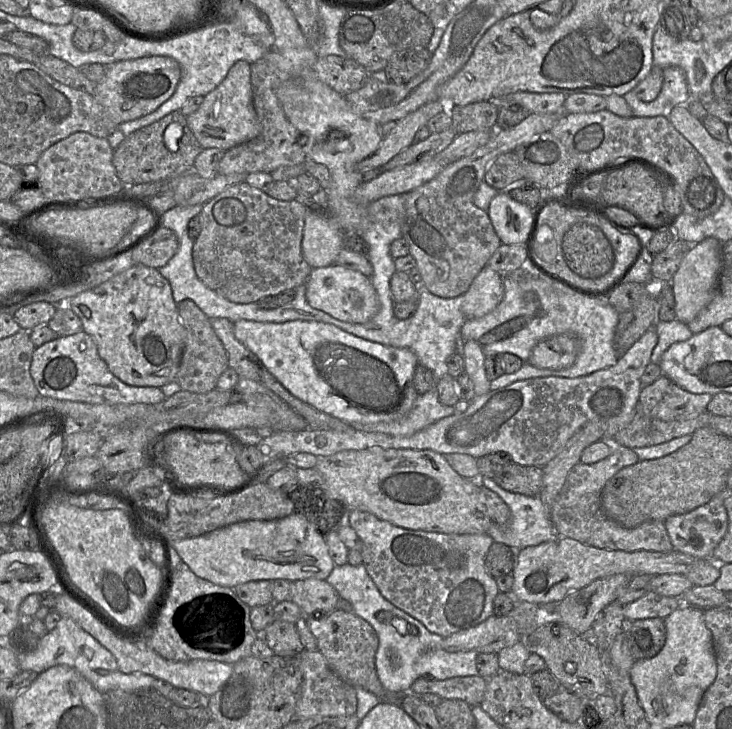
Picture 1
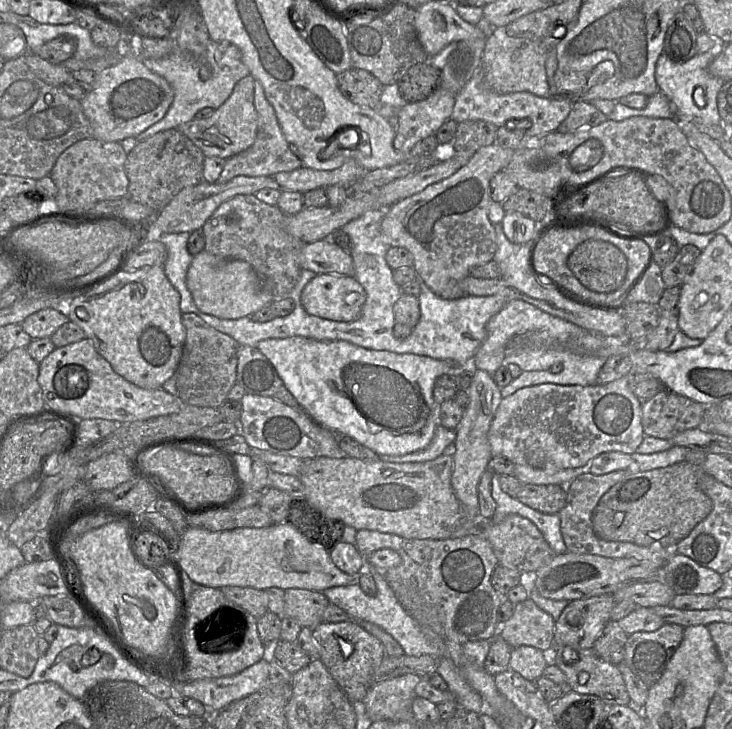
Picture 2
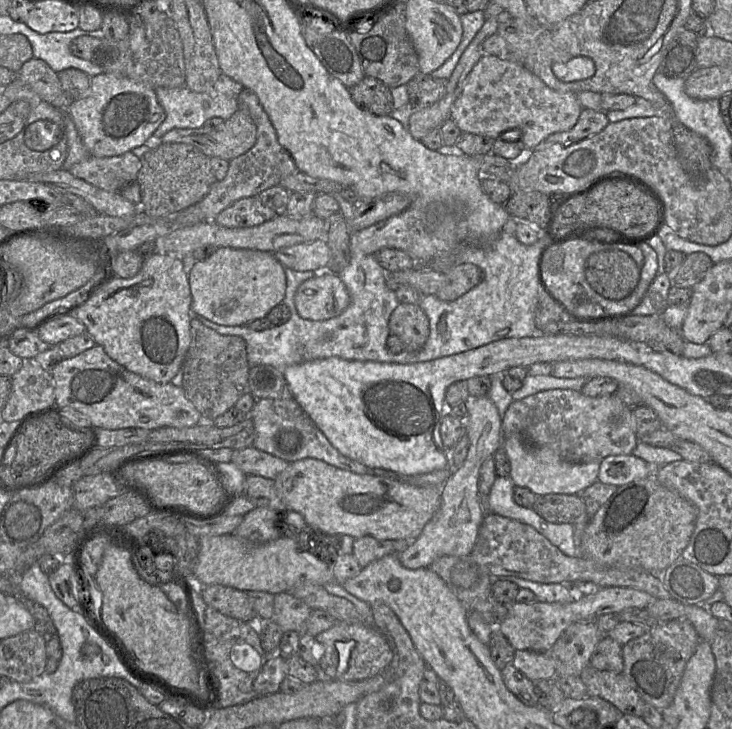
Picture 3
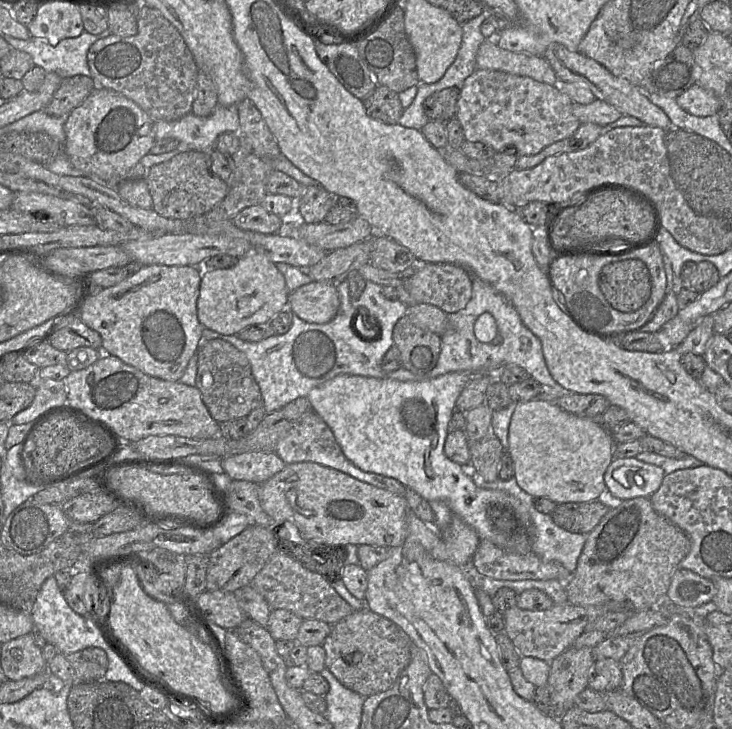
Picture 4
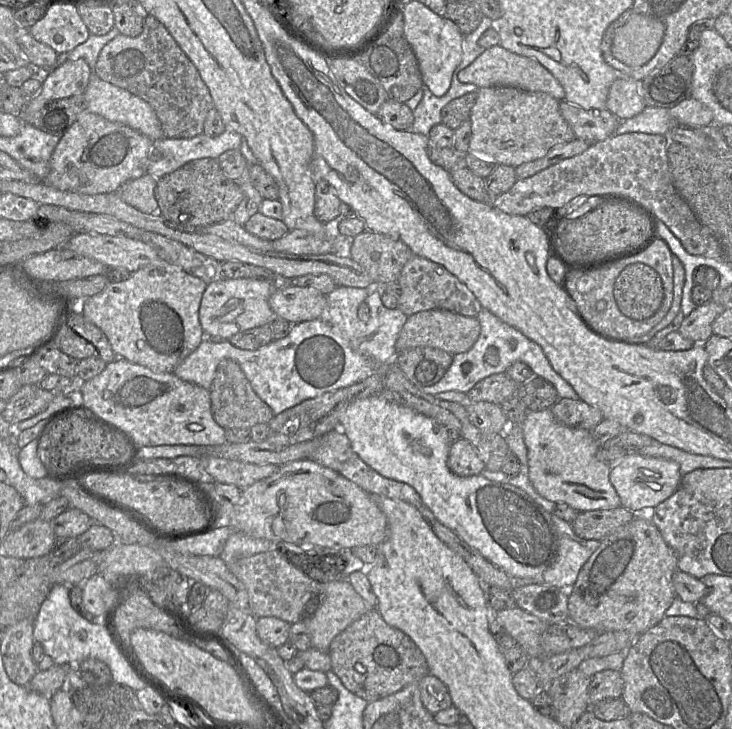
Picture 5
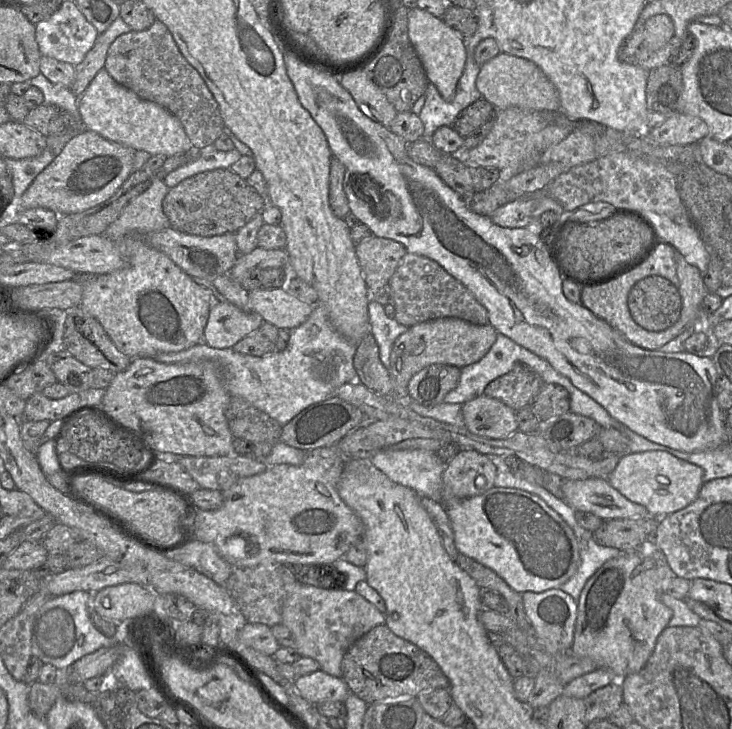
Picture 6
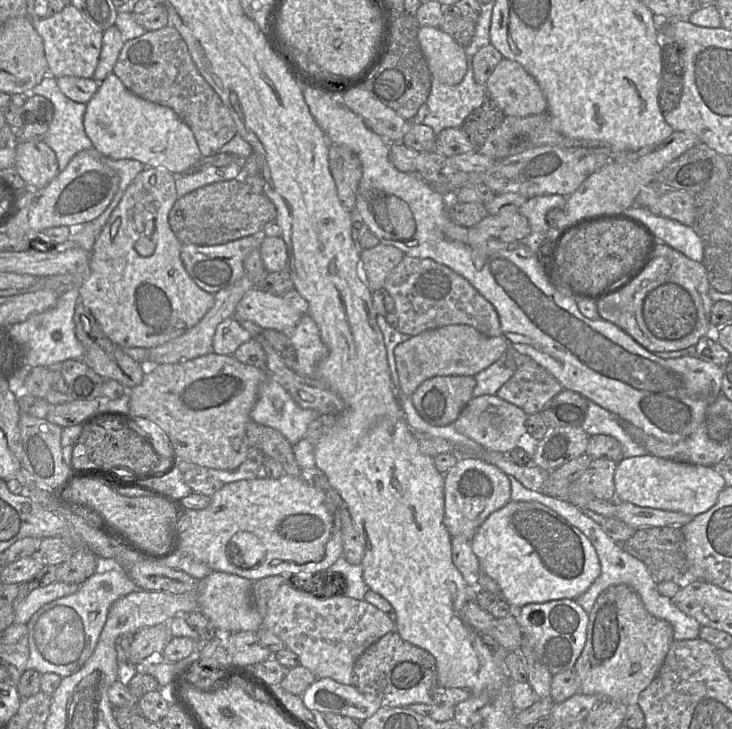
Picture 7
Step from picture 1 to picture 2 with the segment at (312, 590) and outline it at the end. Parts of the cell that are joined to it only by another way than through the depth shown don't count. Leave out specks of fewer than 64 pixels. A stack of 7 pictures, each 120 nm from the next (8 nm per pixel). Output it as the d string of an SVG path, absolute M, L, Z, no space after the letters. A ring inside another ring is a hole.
M291 588L285 590L285 608L284 615L294 619L301 627L313 628L322 622L322 616L325 608L330 604L328 598L323 592Z

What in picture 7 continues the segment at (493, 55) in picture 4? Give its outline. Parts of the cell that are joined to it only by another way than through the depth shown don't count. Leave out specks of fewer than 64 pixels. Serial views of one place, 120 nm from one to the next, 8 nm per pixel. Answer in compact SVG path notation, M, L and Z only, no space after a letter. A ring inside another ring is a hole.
M503 58L485 86L488 97L505 116L527 117L547 112L547 101L537 81L516 61Z

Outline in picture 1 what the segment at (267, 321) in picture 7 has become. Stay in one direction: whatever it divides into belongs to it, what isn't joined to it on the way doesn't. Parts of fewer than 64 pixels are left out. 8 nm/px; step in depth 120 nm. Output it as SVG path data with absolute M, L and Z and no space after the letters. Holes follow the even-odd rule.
M339 265L312 269L306 281L306 300L312 308L354 324L369 322L379 310L378 297L370 278Z

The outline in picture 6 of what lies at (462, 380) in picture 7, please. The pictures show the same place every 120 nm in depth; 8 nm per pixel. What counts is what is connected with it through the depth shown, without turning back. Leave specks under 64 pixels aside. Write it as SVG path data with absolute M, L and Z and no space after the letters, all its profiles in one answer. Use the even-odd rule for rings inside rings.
M447 364L425 367L410 379L409 397L424 406L441 404L445 402L446 395L457 387L460 373L460 368Z

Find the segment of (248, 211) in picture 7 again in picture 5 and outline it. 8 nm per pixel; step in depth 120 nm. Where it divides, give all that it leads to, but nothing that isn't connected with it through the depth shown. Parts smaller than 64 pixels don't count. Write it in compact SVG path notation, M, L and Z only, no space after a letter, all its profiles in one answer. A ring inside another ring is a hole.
M210 157L191 160L161 177L154 195L162 217L187 232L231 219L243 198L240 186L223 174L217 159Z

